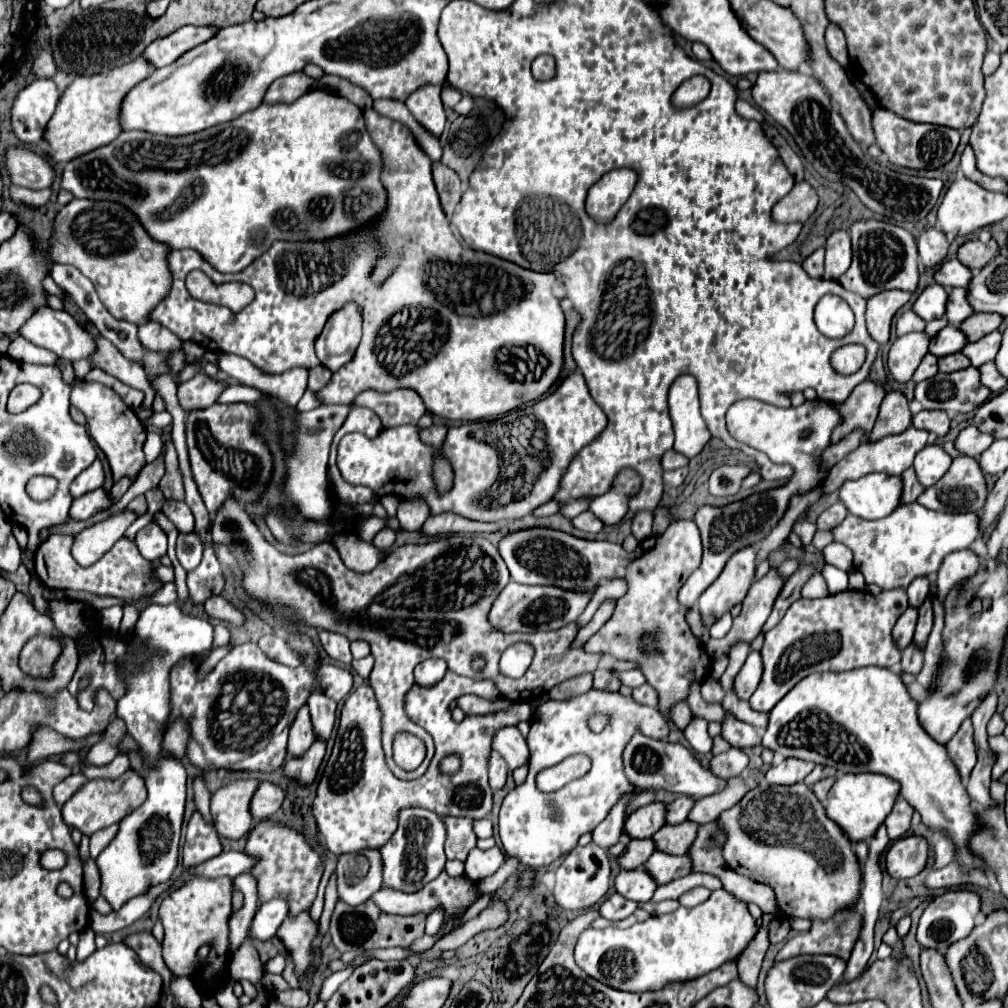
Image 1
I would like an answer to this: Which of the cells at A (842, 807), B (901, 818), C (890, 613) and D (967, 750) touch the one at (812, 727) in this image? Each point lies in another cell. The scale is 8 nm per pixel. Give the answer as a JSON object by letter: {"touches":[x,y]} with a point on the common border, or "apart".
{"A":{"touches":[875,773]},"B":{"touches":[909,805]},"C":{"touches":[827,671]},"D":{"touches":[954,764]}}

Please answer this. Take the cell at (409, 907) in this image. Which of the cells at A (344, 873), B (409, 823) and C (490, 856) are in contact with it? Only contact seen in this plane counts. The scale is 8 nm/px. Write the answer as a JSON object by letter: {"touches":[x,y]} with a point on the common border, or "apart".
{"A":{"touches":[376,891]},"B":{"touches":[418,889]},"C":{"touches":[469,878]}}

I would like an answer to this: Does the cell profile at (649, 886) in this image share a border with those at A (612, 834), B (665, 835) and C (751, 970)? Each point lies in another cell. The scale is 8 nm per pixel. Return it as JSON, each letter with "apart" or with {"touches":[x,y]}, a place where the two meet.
{"A":"apart","B":"apart","C":"apart"}

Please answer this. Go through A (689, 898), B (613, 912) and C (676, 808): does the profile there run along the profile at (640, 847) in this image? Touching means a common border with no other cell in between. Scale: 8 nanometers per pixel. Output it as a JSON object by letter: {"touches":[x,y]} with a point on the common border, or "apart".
{"A":"apart","B":"apart","C":"apart"}

